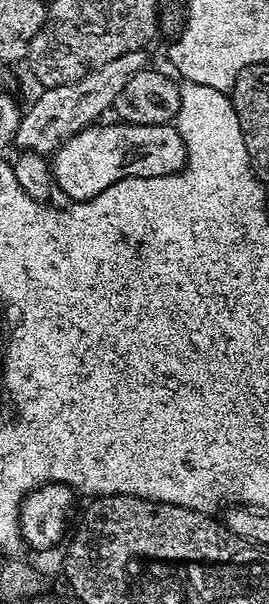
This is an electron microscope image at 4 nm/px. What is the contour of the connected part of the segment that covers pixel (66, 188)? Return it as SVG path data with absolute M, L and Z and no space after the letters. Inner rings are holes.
M95 122L67 137L52 156L53 183L57 191L74 202L99 196L108 186L130 176L170 176L186 167L186 147L177 127L169 124L123 124Z

